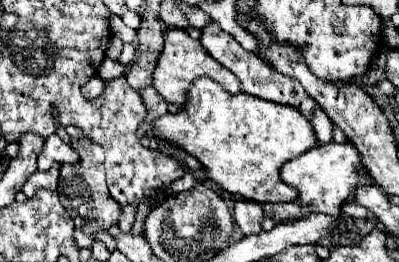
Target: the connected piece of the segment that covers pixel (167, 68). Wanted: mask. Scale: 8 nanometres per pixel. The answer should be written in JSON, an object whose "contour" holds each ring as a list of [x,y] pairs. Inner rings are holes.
{"contour":[[[166,29],[166,37],[164,37],[164,49],[162,49],[162,55],[160,55],[160,61],[158,61],[158,67],[154,71],[154,89],[160,91],[160,95],[172,103],[172,105],[178,105],[178,107],[184,107],[186,105],[186,99],[188,99],[188,91],[192,87],[192,83],[198,79],[198,77],[210,77],[214,79],[216,83],[220,83],[228,93],[236,95],[240,93],[240,79],[236,79],[236,75],[232,71],[228,71],[226,67],[222,67],[220,63],[216,63],[202,47],[200,41],[192,39],[188,35],[186,29]]]}

